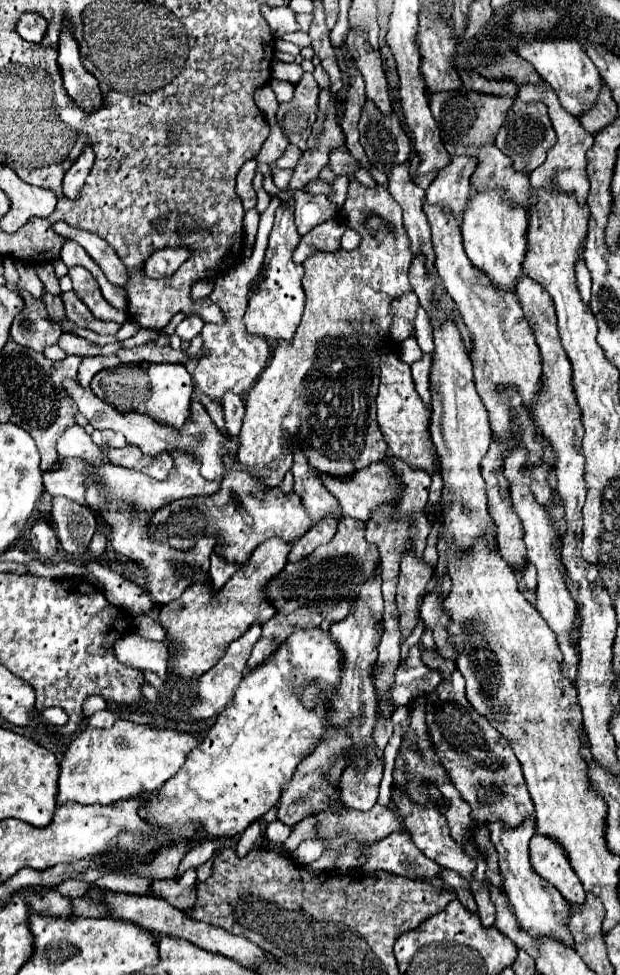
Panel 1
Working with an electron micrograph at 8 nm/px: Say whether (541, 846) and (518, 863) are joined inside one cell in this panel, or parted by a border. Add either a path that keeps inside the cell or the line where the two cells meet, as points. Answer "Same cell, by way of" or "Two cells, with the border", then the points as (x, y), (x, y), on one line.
Two cells, with the border (537, 832), (529, 844), (530, 863), (534, 871), (542, 879), (552, 883), (562, 894), (562, 897), (571, 904)

